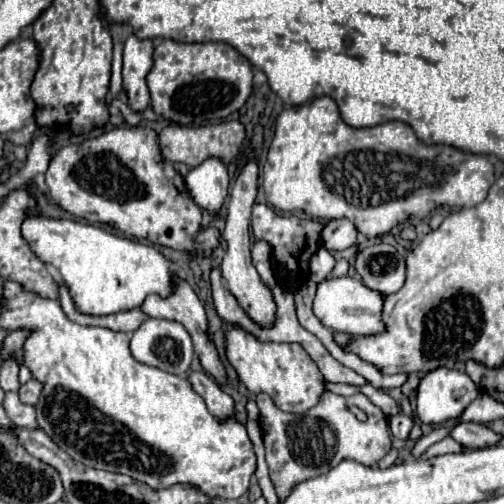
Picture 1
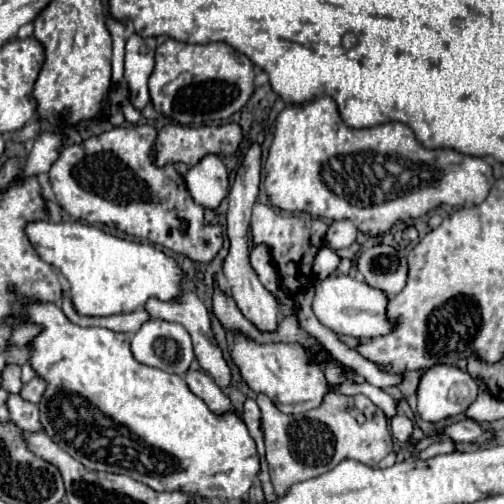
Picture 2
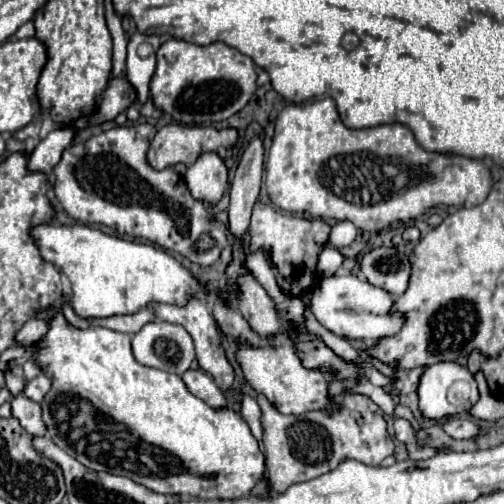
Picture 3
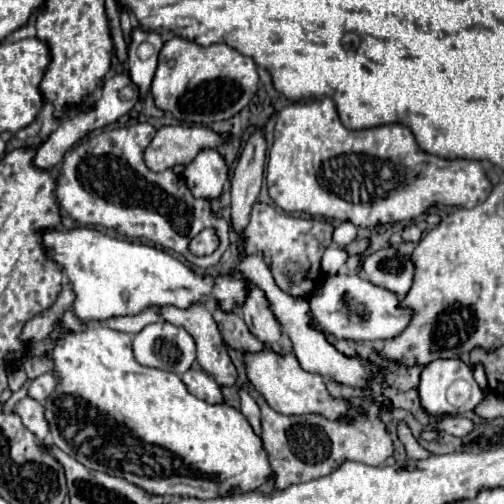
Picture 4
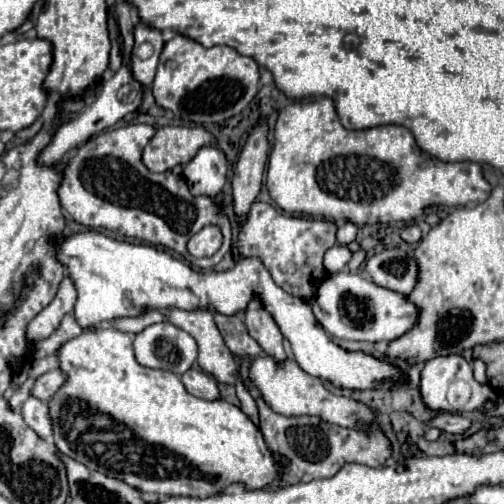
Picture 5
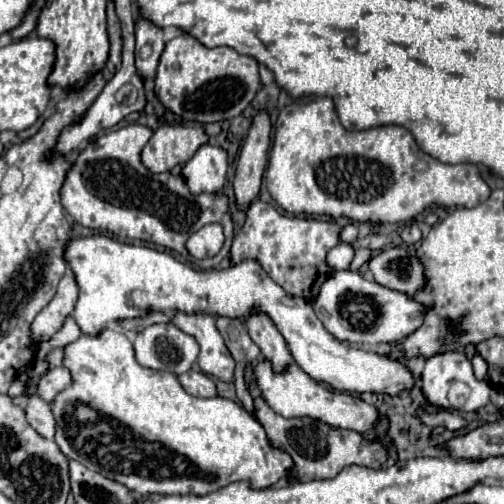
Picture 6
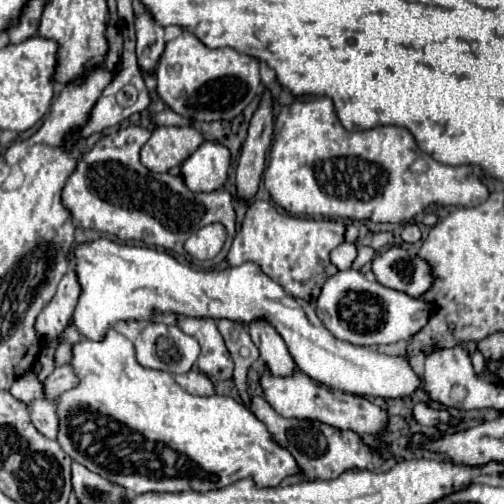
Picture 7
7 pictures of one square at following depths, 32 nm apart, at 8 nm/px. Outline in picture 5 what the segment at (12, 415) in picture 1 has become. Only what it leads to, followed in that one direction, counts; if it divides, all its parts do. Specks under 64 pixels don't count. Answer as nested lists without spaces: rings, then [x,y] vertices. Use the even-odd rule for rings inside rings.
[[[30,396],[20,410],[22,410],[26,424],[40,438],[46,438],[46,440],[52,438],[52,418],[48,416],[48,406],[42,400],[36,400],[36,396]]]

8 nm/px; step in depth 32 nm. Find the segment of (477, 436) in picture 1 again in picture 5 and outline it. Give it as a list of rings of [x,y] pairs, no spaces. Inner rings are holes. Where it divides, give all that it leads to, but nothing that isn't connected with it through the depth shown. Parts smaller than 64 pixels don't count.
[[[438,412],[434,418],[430,418],[426,422],[428,426],[434,426],[434,428],[442,428],[450,434],[462,434],[464,430],[470,428],[470,420],[460,416],[460,414],[452,414],[452,412]]]

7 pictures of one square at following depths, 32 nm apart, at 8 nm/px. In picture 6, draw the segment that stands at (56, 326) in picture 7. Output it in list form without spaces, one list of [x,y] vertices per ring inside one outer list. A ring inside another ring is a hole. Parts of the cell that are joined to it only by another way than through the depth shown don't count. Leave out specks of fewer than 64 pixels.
[[[68,268],[64,278],[60,280],[56,296],[32,322],[34,340],[50,340],[64,326],[66,318],[72,314],[76,300],[78,300],[76,278],[72,276],[72,270]]]

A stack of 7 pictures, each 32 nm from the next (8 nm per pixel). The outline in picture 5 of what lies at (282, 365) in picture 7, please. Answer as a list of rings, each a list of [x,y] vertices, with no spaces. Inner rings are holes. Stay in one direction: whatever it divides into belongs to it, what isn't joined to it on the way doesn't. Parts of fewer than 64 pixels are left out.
[[[252,300],[248,310],[244,312],[244,324],[246,324],[250,336],[260,344],[260,348],[266,356],[272,356],[276,360],[276,364],[282,364],[288,360],[288,352],[284,350],[284,336],[280,334],[276,322],[262,308],[262,304],[258,300]]]

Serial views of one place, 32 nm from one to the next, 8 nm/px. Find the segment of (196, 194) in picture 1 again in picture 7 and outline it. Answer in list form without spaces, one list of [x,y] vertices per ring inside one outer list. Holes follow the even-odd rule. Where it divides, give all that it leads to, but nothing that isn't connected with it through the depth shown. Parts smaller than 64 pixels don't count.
[[[202,142],[184,162],[182,178],[192,192],[214,192],[224,186],[230,150],[218,142]]]

